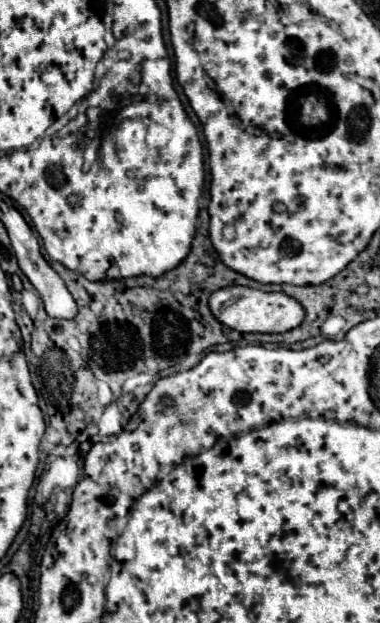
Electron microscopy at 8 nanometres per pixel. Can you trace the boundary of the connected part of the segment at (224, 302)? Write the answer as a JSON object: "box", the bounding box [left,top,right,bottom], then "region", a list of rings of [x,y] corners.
{"box":[209,285,305,333],"region":[[[229,285],[229,287],[217,289],[215,293],[211,293],[209,305],[211,305],[213,317],[221,325],[241,333],[283,333],[283,331],[295,329],[305,317],[303,307],[293,297],[287,297],[285,293],[265,293],[265,291],[241,285]]]}

